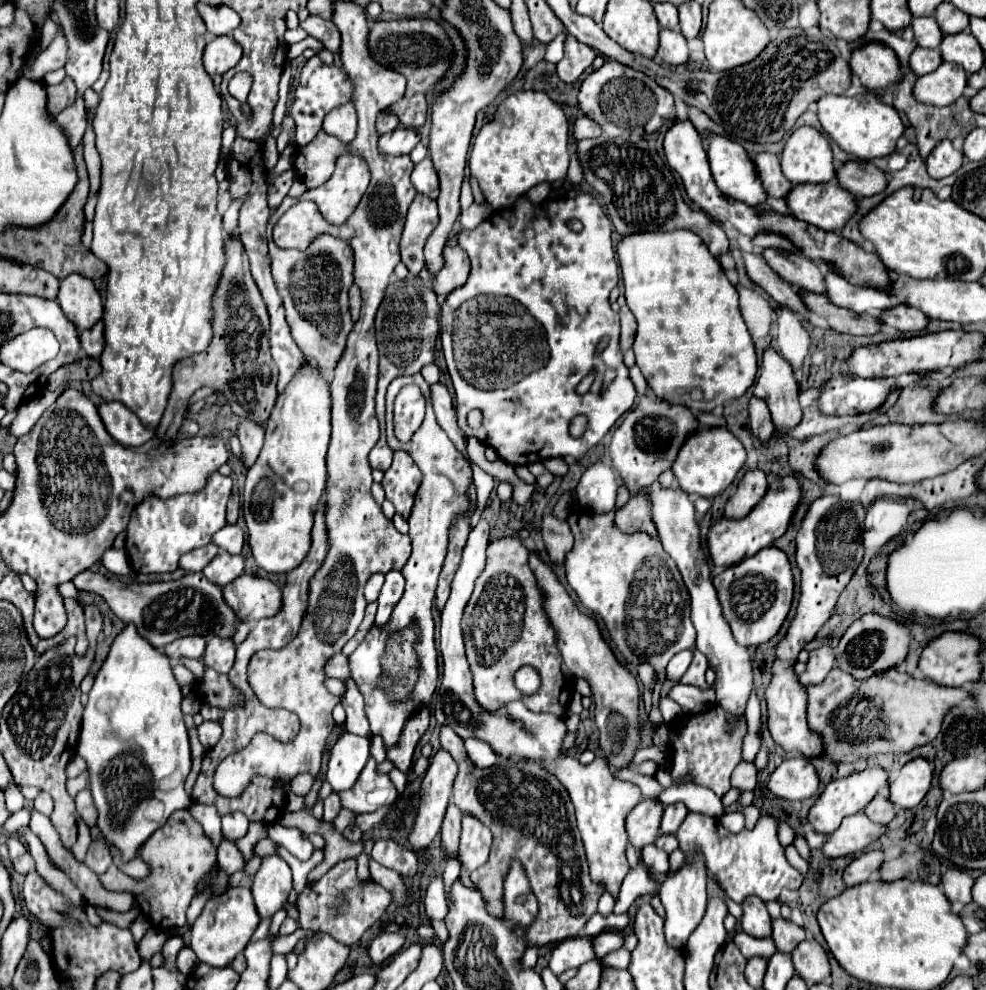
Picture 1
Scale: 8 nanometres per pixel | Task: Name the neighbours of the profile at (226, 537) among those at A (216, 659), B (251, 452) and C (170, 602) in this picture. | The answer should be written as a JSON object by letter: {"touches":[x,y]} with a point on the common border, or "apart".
{"A":"apart","B":"apart","C":"apart"}

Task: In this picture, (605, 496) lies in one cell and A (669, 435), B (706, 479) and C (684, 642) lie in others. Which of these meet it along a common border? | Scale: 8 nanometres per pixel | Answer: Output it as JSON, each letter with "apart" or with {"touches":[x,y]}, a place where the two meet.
{"A":{"touches":[614,470]},"B":"apart","C":{"touches":[613,505]}}

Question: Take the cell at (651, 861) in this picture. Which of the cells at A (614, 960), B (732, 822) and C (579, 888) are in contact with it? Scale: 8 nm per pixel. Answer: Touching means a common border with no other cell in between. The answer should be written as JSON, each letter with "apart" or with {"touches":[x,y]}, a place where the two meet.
{"A":"apart","B":"apart","C":"apart"}

